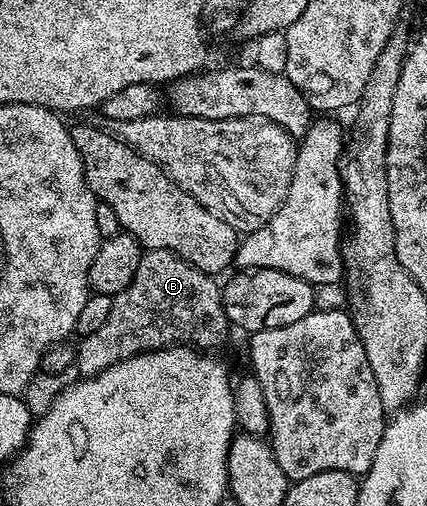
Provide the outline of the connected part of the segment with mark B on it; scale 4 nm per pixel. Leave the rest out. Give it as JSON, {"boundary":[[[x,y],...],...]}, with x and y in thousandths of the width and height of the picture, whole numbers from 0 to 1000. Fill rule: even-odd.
{"boundary":[[[340,494],[326,514],[326,530],[316,530],[316,545],[307,545],[307,561],[297,561],[297,569],[288,569],[288,577],[262,583],[265,599],[260,601],[260,617],[253,619],[251,632],[213,662],[192,666],[178,678],[176,690],[180,696],[180,711],[176,717],[176,731],[183,741],[215,743],[241,735],[251,727],[260,727],[269,719],[279,719],[288,711],[297,711],[319,700],[342,700],[349,692],[384,692],[389,684],[447,684],[473,696],[494,696],[504,692],[504,684],[518,684],[527,676],[527,666],[541,654],[541,642],[525,617],[525,605],[518,599],[520,567],[508,557],[511,551],[496,542],[480,542],[466,530],[457,530],[443,518],[433,518],[419,506],[410,506],[389,494]]]}

